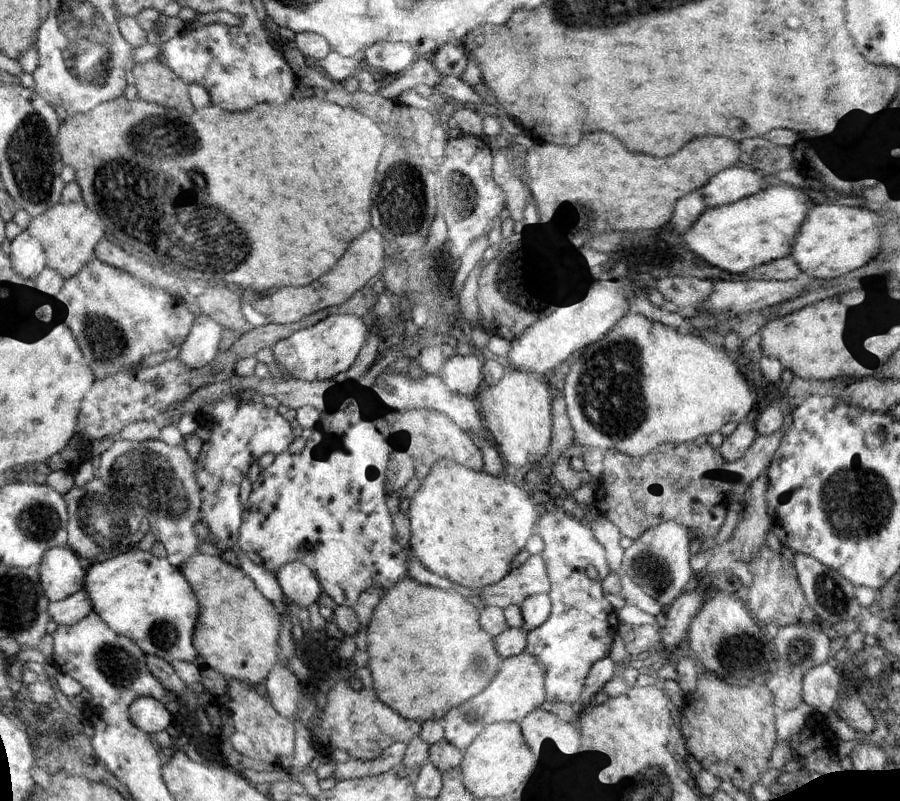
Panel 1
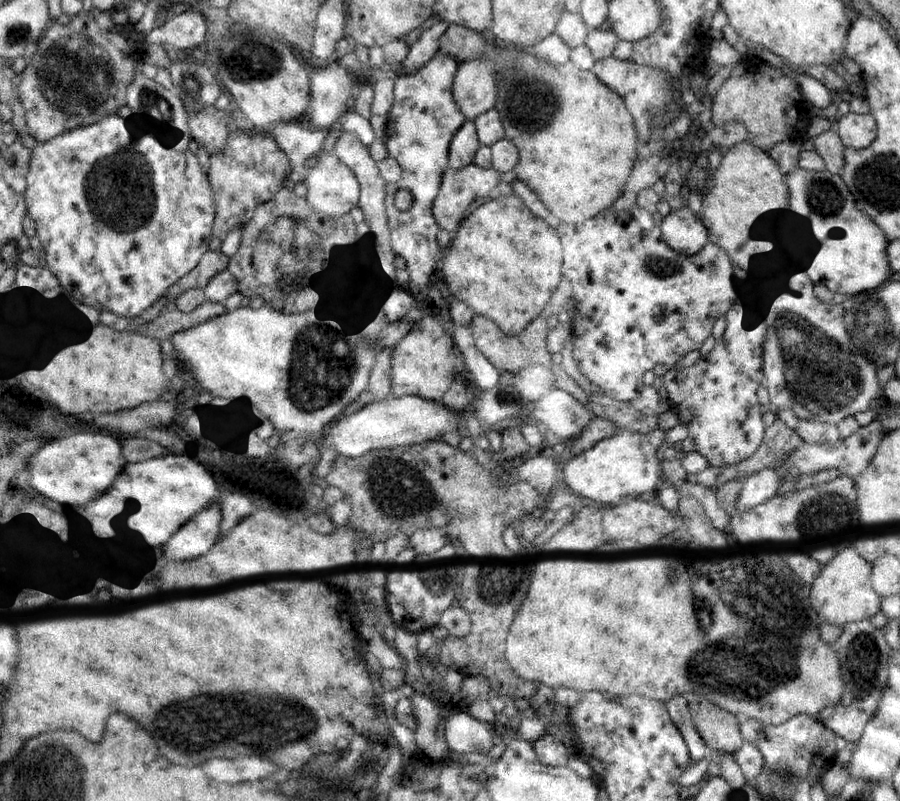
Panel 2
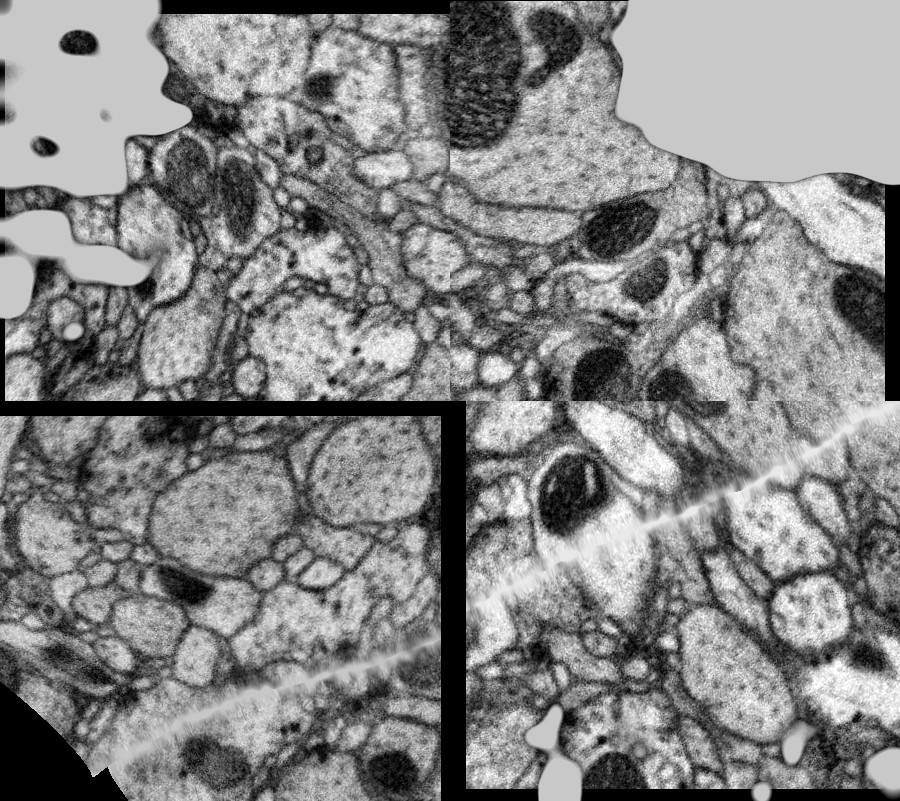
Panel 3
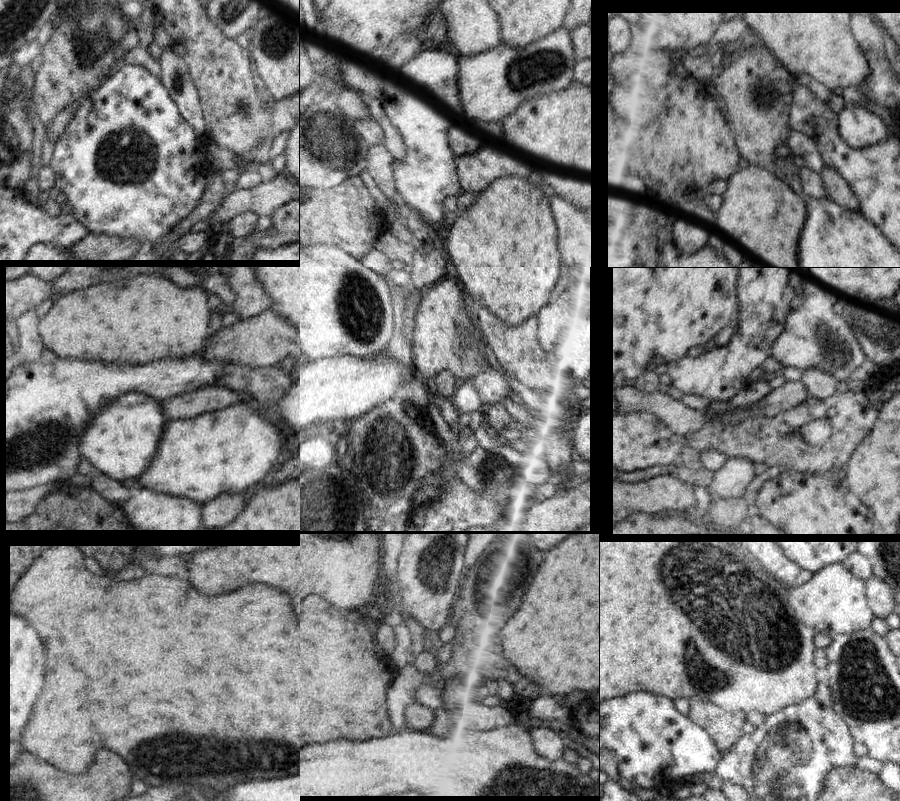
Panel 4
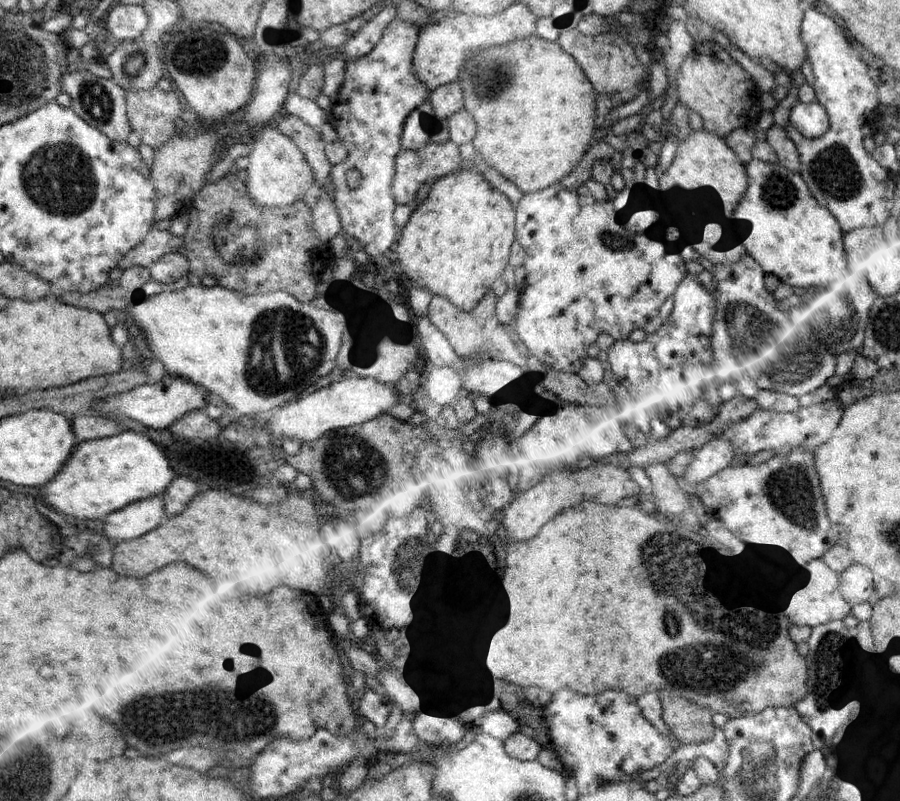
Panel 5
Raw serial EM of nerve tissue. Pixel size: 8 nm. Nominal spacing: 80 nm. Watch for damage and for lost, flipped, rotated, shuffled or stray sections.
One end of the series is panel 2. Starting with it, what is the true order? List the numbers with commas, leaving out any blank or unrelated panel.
2, 5, 1, 3, 4

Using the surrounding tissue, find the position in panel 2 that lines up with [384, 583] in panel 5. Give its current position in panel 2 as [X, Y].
[411, 578]

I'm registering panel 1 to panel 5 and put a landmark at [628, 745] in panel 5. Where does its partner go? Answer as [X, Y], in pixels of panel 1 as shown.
[211, 55]

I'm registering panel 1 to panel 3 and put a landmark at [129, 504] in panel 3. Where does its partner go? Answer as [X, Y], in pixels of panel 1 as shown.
[376, 721]

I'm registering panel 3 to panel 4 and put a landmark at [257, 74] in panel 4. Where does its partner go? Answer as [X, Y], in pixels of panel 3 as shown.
[436, 764]

